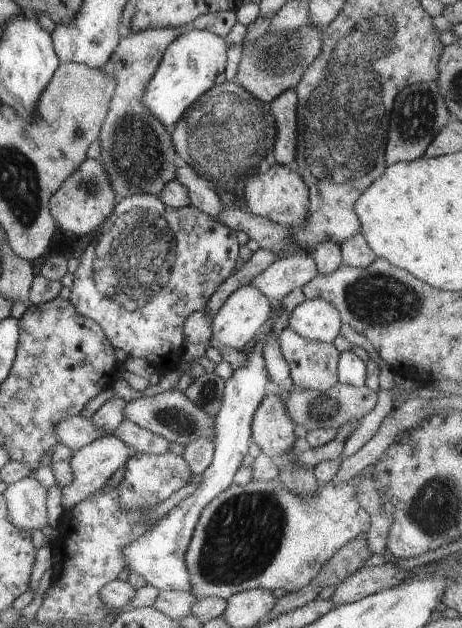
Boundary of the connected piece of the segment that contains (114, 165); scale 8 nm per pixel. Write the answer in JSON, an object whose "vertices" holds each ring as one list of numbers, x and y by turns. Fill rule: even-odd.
{"vertices":[[149,28,123,33,118,46,104,65,103,72,115,80,115,91,102,125,99,141,103,164,116,196,114,202,136,193,159,197,165,185,176,179,177,155,167,128,143,103,142,97,167,46,187,28]]}

